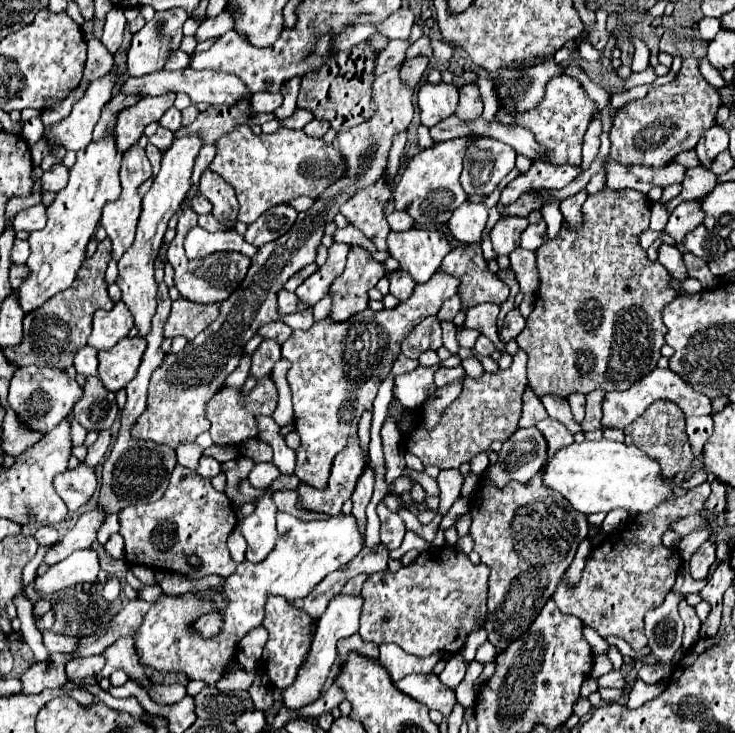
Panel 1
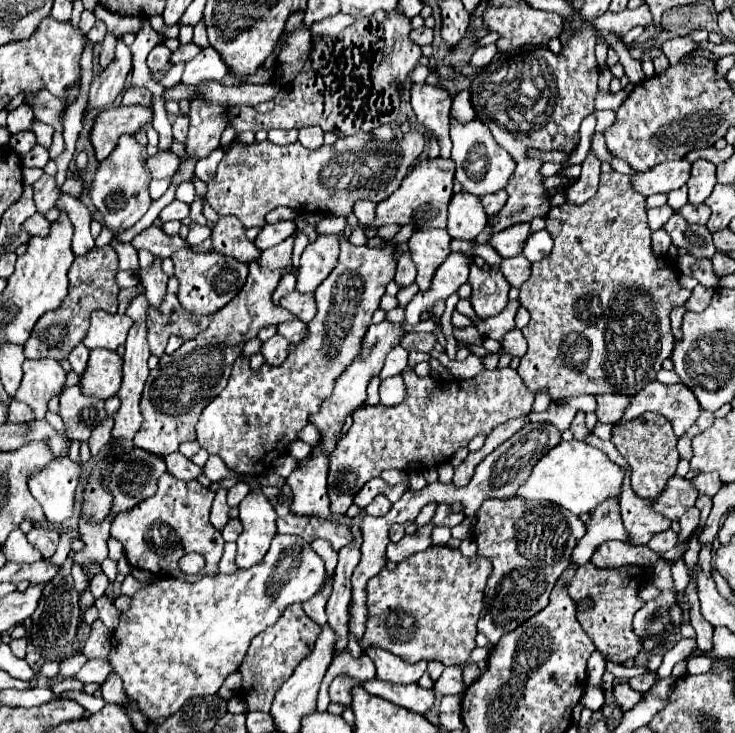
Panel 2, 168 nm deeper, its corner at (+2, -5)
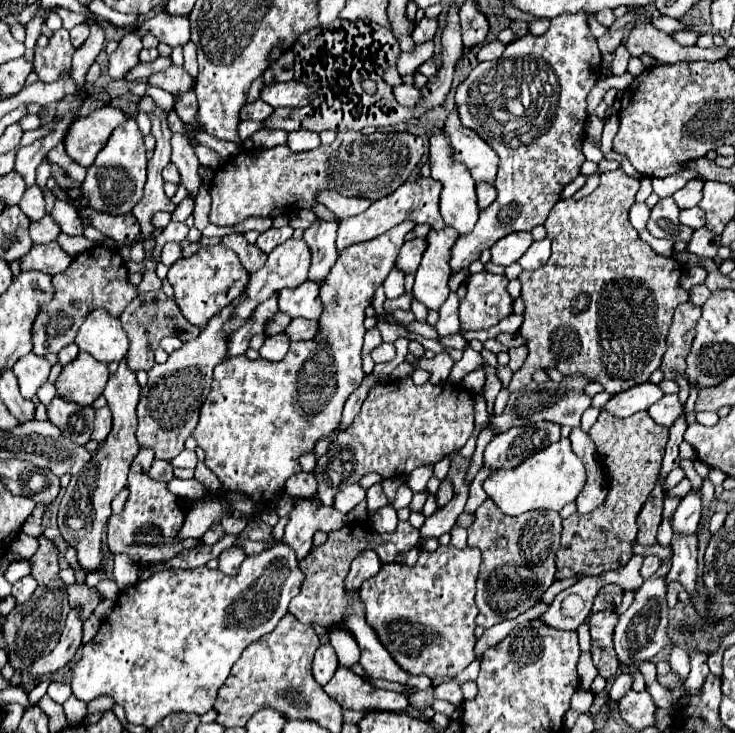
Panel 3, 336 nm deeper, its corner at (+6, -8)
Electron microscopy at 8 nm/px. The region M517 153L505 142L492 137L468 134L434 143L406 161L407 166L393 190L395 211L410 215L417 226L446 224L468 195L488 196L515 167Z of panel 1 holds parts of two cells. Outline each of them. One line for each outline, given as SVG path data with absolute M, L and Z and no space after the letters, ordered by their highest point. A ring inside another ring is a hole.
M468 134L453 140L434 143L430 148L419 149L412 158L408 158L404 174L393 190L395 211L407 213L417 222L417 226L423 228L432 224L448 223L456 208L468 200L460 178L464 155L477 137L477 134Z
M478 136L464 155L460 182L466 195L488 196L515 167L517 153L505 142Z

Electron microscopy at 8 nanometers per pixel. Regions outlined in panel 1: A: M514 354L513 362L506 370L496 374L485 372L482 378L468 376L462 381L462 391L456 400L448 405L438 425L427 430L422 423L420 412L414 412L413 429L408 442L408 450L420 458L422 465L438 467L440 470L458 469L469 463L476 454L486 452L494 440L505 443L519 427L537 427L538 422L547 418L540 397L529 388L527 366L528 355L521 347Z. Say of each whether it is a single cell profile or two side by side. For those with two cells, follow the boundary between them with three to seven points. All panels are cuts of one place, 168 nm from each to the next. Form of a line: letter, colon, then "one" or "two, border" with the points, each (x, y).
A: two, border (528, 384), (522, 394), (520, 425)

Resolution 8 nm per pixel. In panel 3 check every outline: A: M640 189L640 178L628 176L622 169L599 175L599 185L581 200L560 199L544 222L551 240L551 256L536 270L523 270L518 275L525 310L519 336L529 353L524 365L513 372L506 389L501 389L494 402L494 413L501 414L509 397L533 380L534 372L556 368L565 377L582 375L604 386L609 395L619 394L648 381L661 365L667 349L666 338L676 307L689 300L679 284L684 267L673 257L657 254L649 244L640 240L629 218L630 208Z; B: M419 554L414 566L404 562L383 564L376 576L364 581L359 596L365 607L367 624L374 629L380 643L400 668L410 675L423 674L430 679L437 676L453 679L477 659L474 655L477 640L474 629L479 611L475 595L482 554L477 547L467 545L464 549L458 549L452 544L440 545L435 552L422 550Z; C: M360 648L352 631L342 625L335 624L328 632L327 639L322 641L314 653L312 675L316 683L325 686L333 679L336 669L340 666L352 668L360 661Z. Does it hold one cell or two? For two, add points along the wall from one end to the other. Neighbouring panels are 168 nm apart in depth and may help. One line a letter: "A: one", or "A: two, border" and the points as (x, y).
A: one
B: one
C: two, border (327, 638), (335, 652), (340, 665)

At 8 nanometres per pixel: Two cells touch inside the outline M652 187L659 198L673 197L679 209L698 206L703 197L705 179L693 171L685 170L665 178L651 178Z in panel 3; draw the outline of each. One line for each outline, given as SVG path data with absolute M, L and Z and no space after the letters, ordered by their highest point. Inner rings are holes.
M690 170L679 171L679 173L665 178L651 178L652 187L654 187L653 192L658 194L661 199L671 198L674 196L674 193L678 192L689 180L693 180L694 178L701 179L701 176Z
M694 178L674 193L673 199L678 208L688 209L698 206L703 197L704 183L705 179Z

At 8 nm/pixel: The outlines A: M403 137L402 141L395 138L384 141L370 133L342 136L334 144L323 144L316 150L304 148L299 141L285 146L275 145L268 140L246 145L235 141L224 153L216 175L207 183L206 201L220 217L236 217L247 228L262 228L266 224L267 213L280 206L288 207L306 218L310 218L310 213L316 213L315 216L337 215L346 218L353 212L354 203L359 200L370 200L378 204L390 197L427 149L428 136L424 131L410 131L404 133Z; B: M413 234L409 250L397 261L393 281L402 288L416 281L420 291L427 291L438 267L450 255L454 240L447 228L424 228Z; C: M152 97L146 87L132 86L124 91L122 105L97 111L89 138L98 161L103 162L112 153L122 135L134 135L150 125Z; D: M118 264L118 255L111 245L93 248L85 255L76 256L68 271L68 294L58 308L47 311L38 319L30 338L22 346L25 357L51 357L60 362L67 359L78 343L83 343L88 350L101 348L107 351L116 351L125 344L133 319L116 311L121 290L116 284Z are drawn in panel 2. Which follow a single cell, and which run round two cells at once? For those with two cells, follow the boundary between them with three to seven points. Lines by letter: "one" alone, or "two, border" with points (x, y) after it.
A: one
B: two, border (410, 250), (411, 258), (416, 267), (415, 280)
C: two, border (122, 105), (142, 104), (150, 106)
D: two, border (116, 313), (101, 308), (95, 309), (90, 314), (83, 342)

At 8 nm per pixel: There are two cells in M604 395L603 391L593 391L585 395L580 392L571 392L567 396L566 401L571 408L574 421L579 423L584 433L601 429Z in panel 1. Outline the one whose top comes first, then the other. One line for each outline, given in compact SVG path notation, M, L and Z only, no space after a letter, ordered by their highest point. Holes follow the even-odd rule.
M593 391L585 394L585 418L582 423L579 423L581 431L591 432L601 429L601 420L603 416L602 401L604 400L605 392Z
M571 392L566 398L568 405L571 408L571 414L573 414L574 421L576 423L582 423L582 419L585 418L585 395L580 392Z

